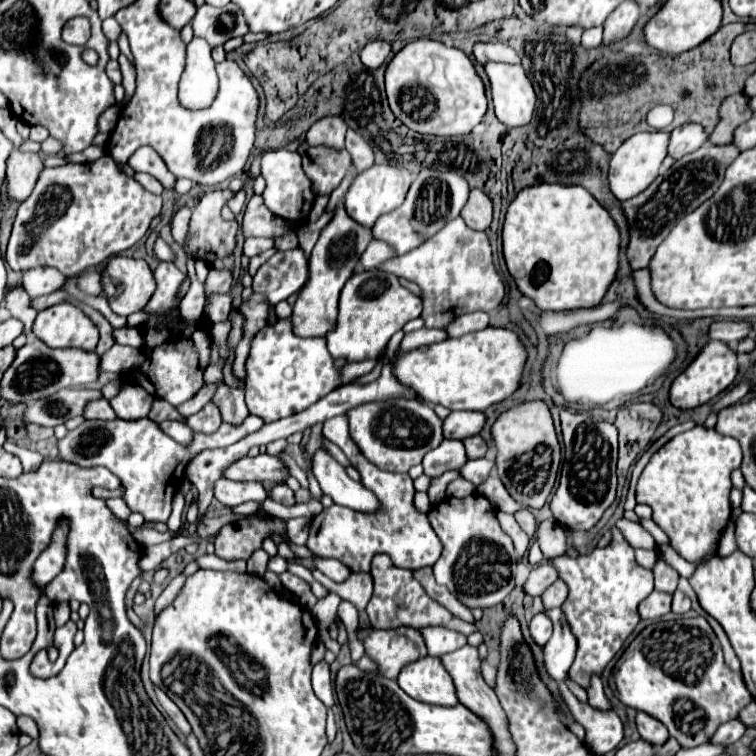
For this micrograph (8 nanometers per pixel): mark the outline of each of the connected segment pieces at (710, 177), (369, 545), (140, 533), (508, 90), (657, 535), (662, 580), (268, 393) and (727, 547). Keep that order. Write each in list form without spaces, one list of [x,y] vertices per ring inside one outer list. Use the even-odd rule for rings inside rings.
[[[730,143],[730,145],[704,145],[692,155],[686,155],[678,159],[664,175],[660,175],[652,185],[642,191],[640,195],[624,201],[624,211],[630,221],[630,245],[628,245],[628,257],[632,269],[642,269],[648,267],[652,261],[658,245],[668,237],[668,233],[674,229],[674,225],[690,211],[700,207],[706,199],[710,199],[722,179],[726,167],[740,155],[740,149]]]
[[[336,415],[324,421],[322,433],[344,451],[348,461],[360,473],[362,485],[378,497],[380,507],[372,513],[354,511],[342,505],[330,505],[322,509],[322,513],[310,521],[310,537],[306,541],[306,547],[320,557],[334,557],[342,561],[350,571],[370,571],[370,561],[376,553],[390,555],[396,567],[416,569],[434,565],[434,561],[442,553],[442,543],[438,535],[434,535],[434,529],[428,523],[428,515],[418,511],[414,505],[416,491],[412,477],[408,473],[384,473],[372,463],[368,463],[368,459],[364,459],[356,443],[350,439],[346,415]]]
[[[140,529],[133,533],[134,538],[140,543],[140,545],[149,547],[152,545],[160,544],[168,541],[179,535],[179,531],[176,533],[168,532],[146,532],[146,529]]]
[[[486,63],[484,69],[490,79],[498,121],[508,129],[528,125],[534,115],[536,93],[522,65]]]
[[[641,519],[640,524],[652,534],[657,543],[670,544],[667,535],[652,519]]]
[[[658,559],[656,567],[652,571],[654,571],[654,577],[656,577],[656,589],[658,591],[668,591],[668,593],[676,591],[678,573],[672,567],[668,567],[662,559]]]
[[[278,319],[274,325],[266,323],[252,339],[250,343],[250,353],[246,359],[246,405],[248,411],[254,415],[260,415],[266,421],[282,419],[294,413],[300,413],[308,409],[312,403],[320,401],[328,391],[336,389],[340,383],[350,383],[360,375],[370,373],[376,367],[378,361],[360,361],[360,363],[348,363],[342,371],[334,367],[334,359],[326,347],[324,337],[298,337],[292,331],[292,321],[290,319]]]
[[[730,521],[722,533],[722,541],[720,541],[720,553],[722,555],[730,555],[732,551],[736,551],[736,539],[734,539],[734,523]]]

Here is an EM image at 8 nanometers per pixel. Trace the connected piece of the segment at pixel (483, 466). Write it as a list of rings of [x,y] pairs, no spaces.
[[[482,457],[482,459],[476,459],[476,461],[468,461],[460,469],[460,473],[462,473],[464,479],[468,479],[470,483],[474,483],[478,487],[480,483],[484,483],[488,479],[488,475],[492,473],[492,467],[494,467],[494,461]]]

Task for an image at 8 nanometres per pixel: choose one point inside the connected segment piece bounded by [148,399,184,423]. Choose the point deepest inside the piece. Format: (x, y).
(161, 410)

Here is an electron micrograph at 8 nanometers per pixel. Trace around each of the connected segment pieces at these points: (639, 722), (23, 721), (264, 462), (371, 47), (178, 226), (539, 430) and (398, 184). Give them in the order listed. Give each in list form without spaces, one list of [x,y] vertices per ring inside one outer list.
[[[636,713],[636,727],[640,737],[652,745],[662,745],[668,739],[668,729],[646,713]]]
[[[18,716],[16,720],[17,727],[20,733],[26,733],[30,735],[33,740],[37,740],[39,737],[39,730],[35,721],[27,716]]]
[[[258,455],[258,457],[244,457],[232,463],[228,471],[224,471],[224,477],[234,481],[274,481],[284,483],[290,477],[288,465],[280,457],[272,455]]]
[[[378,39],[378,41],[368,43],[368,45],[362,49],[360,59],[362,59],[362,63],[364,63],[368,69],[378,69],[378,67],[386,61],[390,49],[392,49],[392,47],[390,47],[388,41]]]
[[[180,207],[180,211],[172,219],[172,235],[182,247],[184,247],[184,239],[188,231],[188,221],[190,221],[190,207]]]
[[[528,401],[504,411],[492,425],[492,437],[498,449],[498,477],[512,499],[528,507],[542,507],[554,487],[560,465],[560,443],[556,439],[548,405],[544,401]]]
[[[372,165],[370,169],[358,173],[346,193],[346,211],[348,215],[364,227],[372,227],[372,223],[404,203],[404,197],[414,181],[414,175],[408,169],[400,169],[394,165]]]

